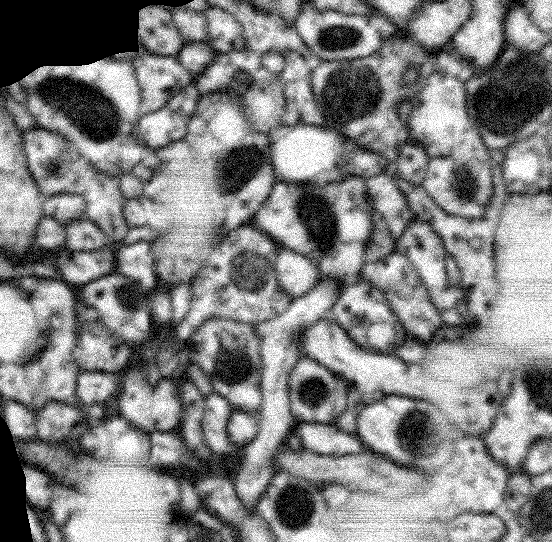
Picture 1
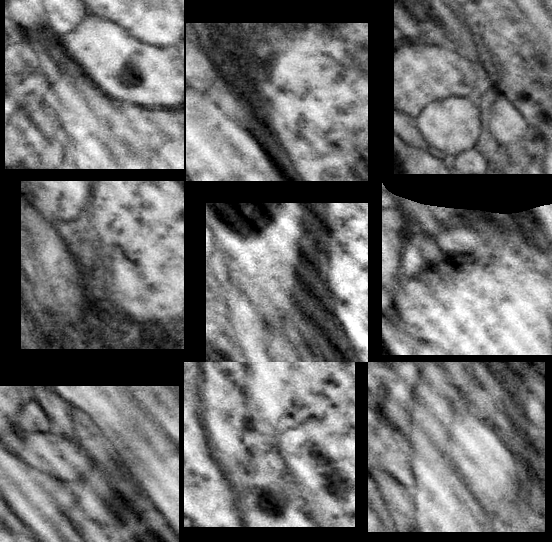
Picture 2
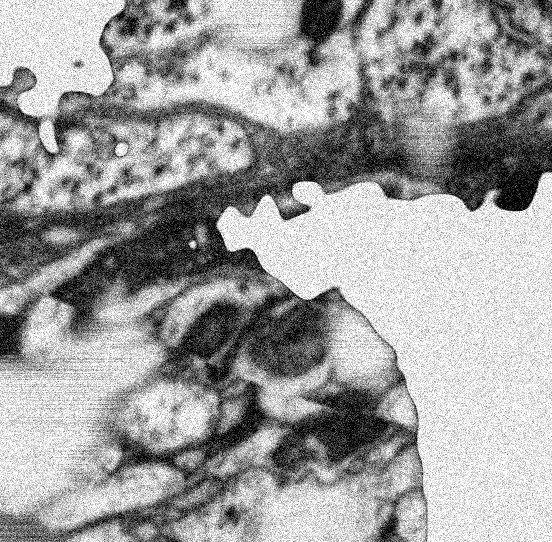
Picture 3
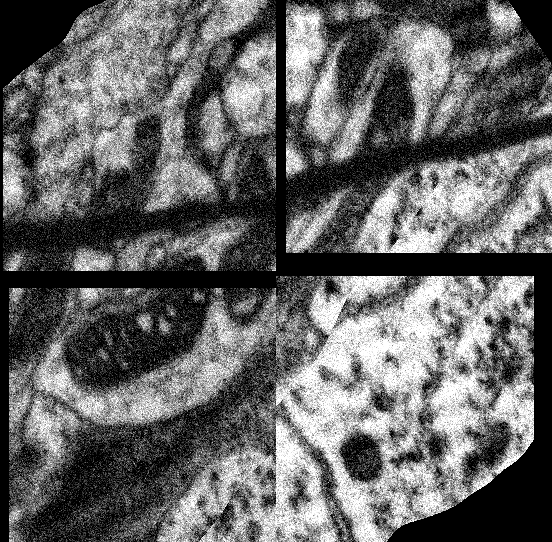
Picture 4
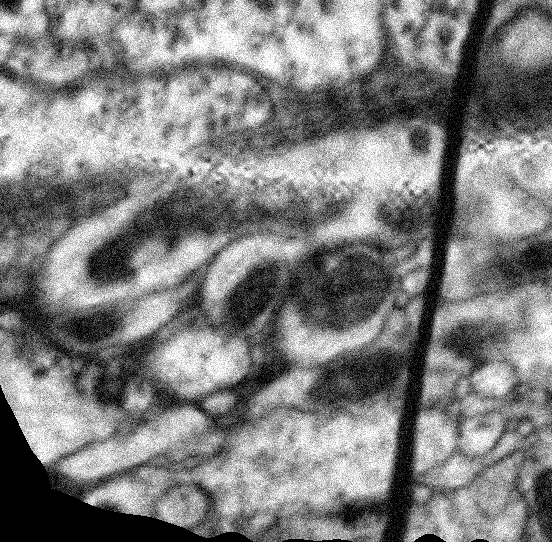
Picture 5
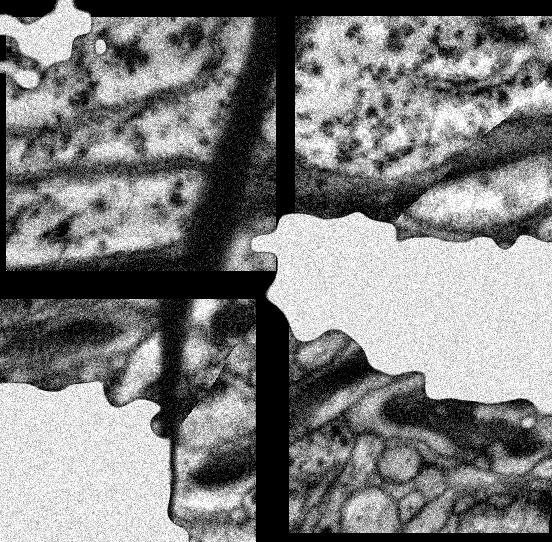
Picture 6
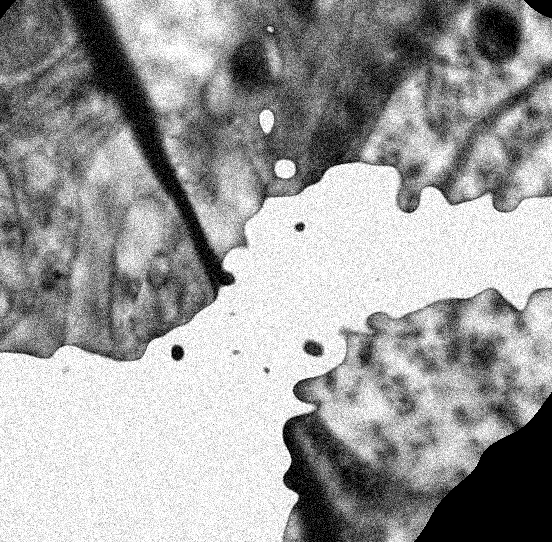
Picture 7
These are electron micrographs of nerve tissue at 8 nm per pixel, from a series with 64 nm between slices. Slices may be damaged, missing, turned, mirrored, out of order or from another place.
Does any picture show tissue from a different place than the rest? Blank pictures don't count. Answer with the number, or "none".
1

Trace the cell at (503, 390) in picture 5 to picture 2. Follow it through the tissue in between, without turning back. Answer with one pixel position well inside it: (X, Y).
(507, 124)

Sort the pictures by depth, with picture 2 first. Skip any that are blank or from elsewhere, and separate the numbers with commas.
2, 7, 6, 4, 3, 5

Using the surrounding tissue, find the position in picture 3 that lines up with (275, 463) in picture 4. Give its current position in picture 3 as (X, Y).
(411, 80)

